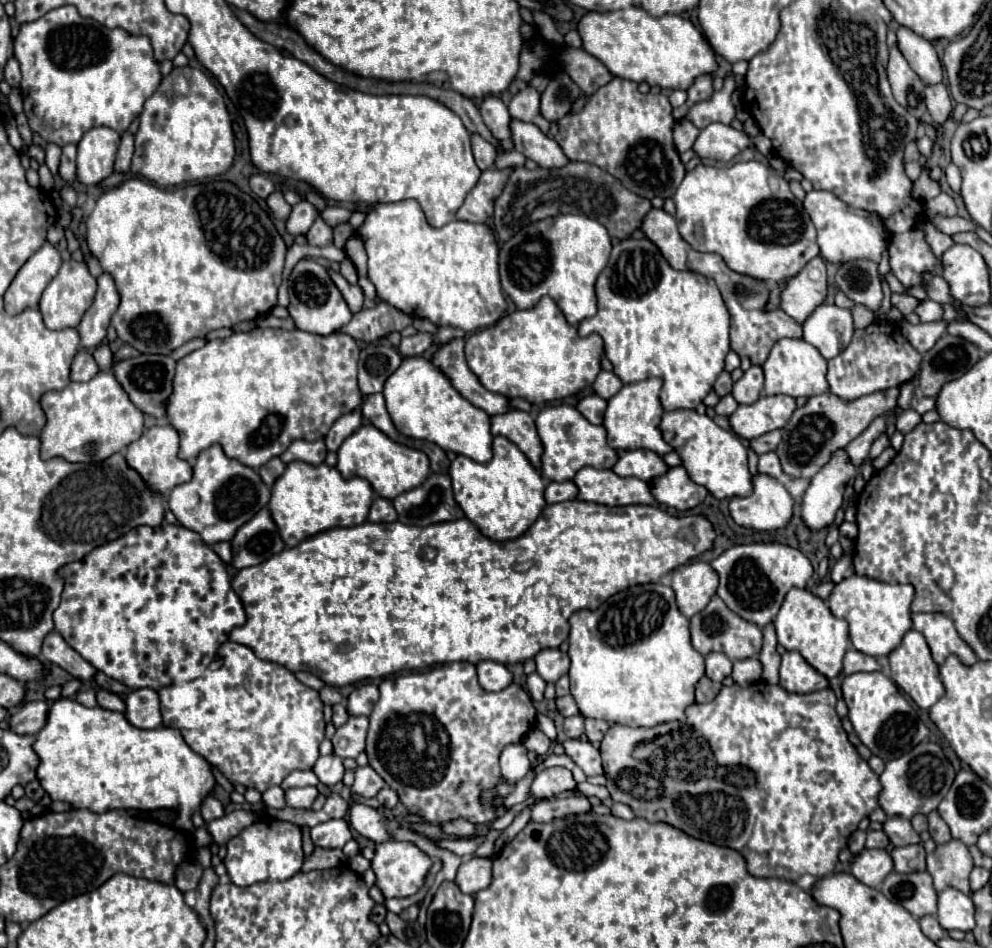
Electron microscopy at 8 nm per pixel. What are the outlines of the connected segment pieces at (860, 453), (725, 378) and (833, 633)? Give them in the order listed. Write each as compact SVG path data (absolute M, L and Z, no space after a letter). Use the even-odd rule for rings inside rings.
M887 413L887 415L881 415L877 417L857 439L853 439L847 447L845 447L845 453L849 457L849 461L855 465L855 467L861 467L867 459L869 459L869 447L871 443L887 429L887 423L893 419L893 413Z
M723 371L719 377L717 377L717 381L715 381L715 393L719 395L719 397L723 397L723 395L727 395L727 393L731 393L731 387L733 387L733 381L731 381L731 375L727 373L727 371Z
M791 589L785 595L785 601L773 623L777 629L777 639L787 651L799 651L805 661L827 679L841 671L841 661L849 643L849 625L845 619L837 619L827 603L813 595L809 589Z

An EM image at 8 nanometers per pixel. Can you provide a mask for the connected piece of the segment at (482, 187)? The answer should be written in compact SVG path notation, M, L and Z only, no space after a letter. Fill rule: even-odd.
M513 167L501 171L497 169L483 171L477 187L467 193L465 203L457 211L457 219L471 221L471 223L485 223L485 219L493 215L495 199L497 195L501 195L505 181L509 181L509 173L513 173Z

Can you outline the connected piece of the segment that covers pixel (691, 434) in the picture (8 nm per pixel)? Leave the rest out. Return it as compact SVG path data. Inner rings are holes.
M689 409L665 413L661 419L661 433L663 439L681 455L683 467L687 469L689 477L695 483L703 485L717 499L749 497L753 493L751 473L747 467L747 449L735 437L735 433L721 429L707 415L699 415L697 411Z

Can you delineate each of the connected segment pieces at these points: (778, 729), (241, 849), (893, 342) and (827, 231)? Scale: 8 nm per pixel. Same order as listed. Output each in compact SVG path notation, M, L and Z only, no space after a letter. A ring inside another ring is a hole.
M737 683L731 687L723 687L721 693L715 697L715 701L707 705L691 705L687 707L687 715L693 715L691 721L671 721L663 723L651 729L643 727L627 727L627 725L611 725L609 731L605 733L601 741L601 757L603 757L603 769L607 777L607 789L611 793L611 799L615 803L625 803L629 805L637 817L643 817L651 823L663 821L669 823L687 835L709 841L715 845L731 847L739 851L747 859L747 869L755 877L777 877L777 879L787 879L787 881L797 881L803 875L815 875L815 877L825 877L825 873L833 873L837 861L839 861L839 851L847 845L849 835L857 829L859 821L877 807L877 797L881 793L881 783L879 777L871 771L865 759L857 753L857 749L849 743L847 733L841 725L841 719L835 713L835 693L831 689L799 695L799 693L787 693L779 685L765 685L765 683L755 683L753 687L739 687ZM627 769L633 769L641 775L651 777L653 781L627 781Z
M263 817L253 825L245 827L227 843L227 857L223 859L229 879L239 887L249 887L261 881L285 881L301 871L303 847L301 829L289 821Z
M881 321L881 323L871 323L865 329L855 329L849 347L829 361L827 381L831 393L835 393L845 401L855 401L863 395L911 381L919 373L919 363L921 363L921 355L903 337L901 327L891 321Z
M811 191L803 201L805 211L809 213L815 229L817 229L817 245L821 249L821 257L835 265L853 261L853 259L869 259L879 263L881 255L887 247L887 229L883 227L881 219L875 213L855 209L843 203L829 191Z

